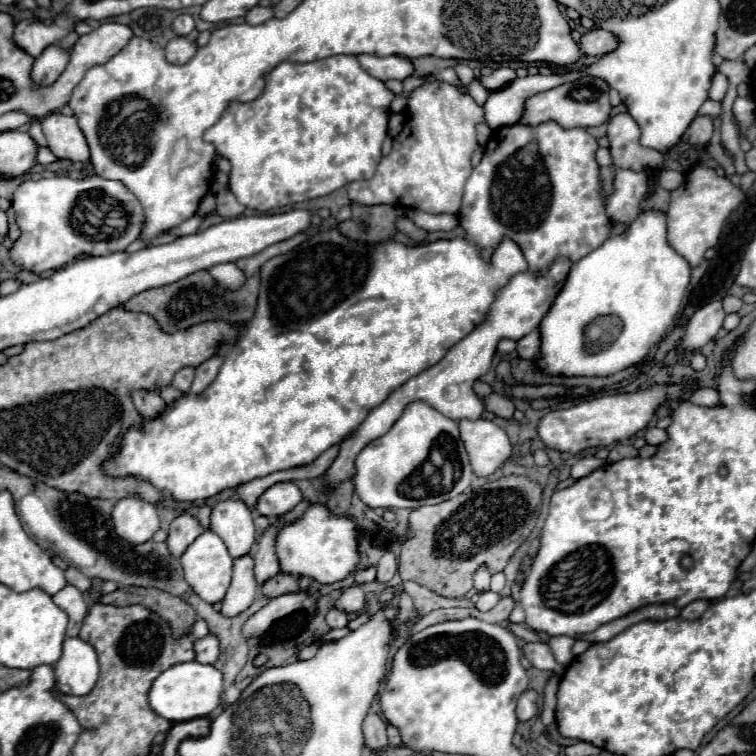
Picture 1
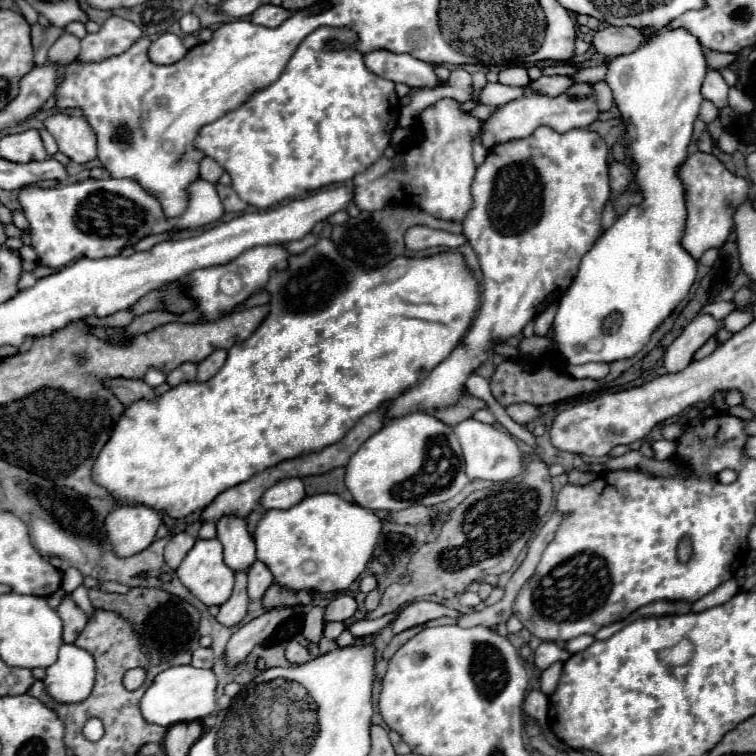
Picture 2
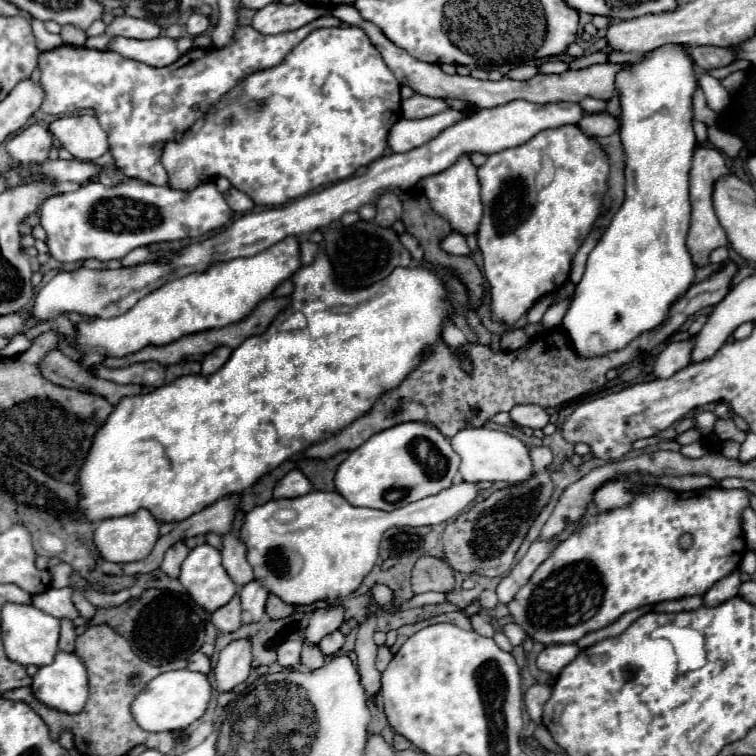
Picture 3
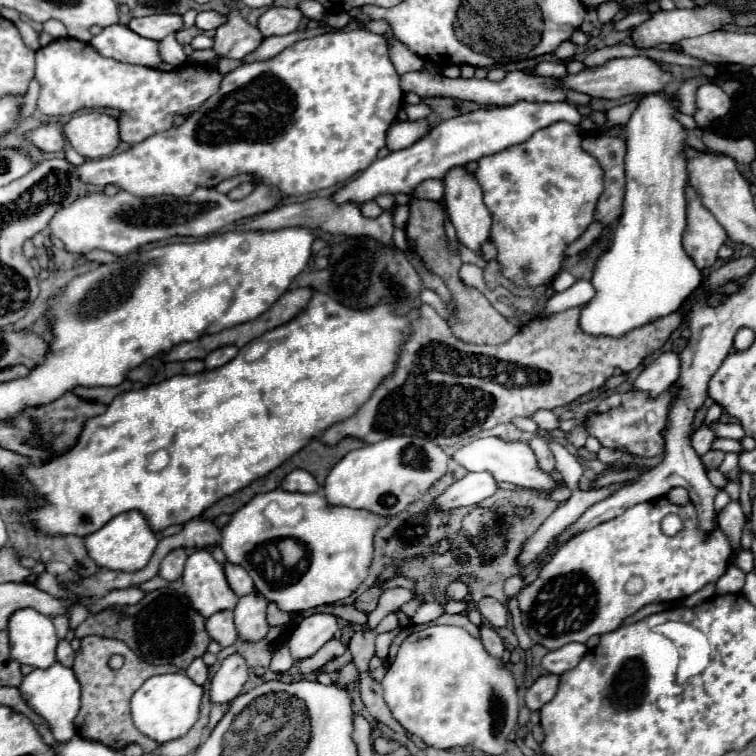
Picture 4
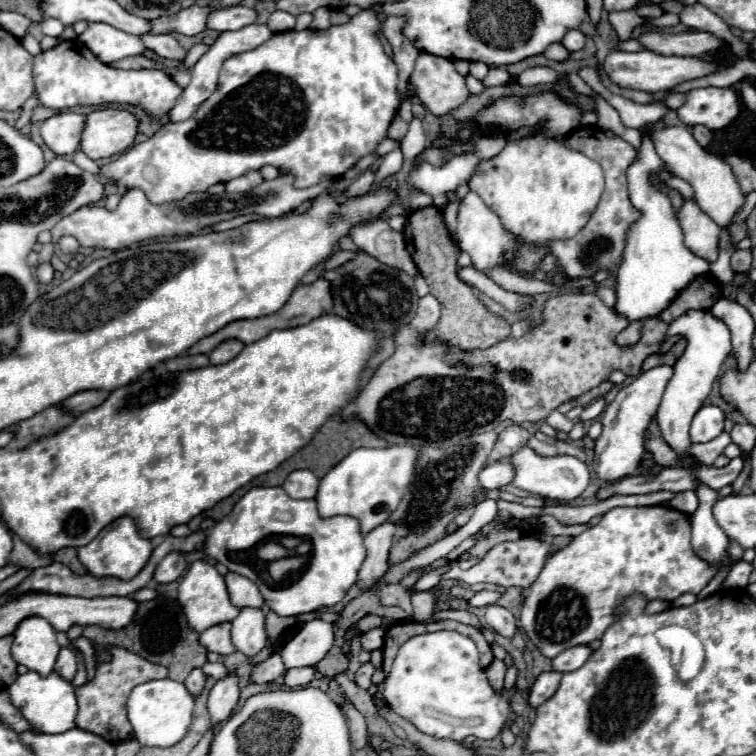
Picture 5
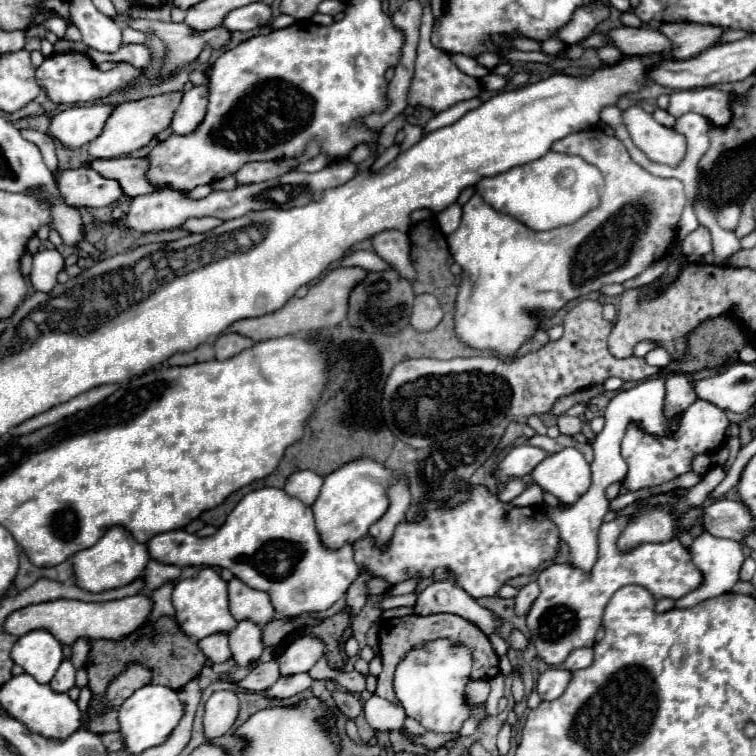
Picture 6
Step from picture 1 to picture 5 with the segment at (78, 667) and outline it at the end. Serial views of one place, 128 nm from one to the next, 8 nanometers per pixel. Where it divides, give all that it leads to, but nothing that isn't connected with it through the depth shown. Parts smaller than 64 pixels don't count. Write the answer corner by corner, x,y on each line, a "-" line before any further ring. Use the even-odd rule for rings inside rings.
26,672
16,678
16,682
8,688
8,694
12,696
12,704
20,708
24,718
34,724
38,732
44,734
62,734
72,730
78,706
76,706
76,694
72,682
64,680
58,672
50,672
48,676
40,676
38,672

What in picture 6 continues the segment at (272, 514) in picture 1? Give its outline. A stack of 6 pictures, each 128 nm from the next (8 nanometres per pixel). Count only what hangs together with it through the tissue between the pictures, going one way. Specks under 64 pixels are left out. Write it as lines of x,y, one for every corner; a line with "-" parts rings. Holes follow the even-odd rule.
300,470
300,472
290,474
286,480
286,486
284,486
284,490
290,496
302,500
308,506
318,498
320,488
322,488
322,478
318,474
314,474
312,470

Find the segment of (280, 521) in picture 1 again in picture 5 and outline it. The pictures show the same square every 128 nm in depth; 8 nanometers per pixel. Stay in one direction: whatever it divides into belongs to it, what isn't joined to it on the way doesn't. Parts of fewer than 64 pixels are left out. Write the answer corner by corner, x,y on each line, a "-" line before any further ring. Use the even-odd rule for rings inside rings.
246,606
232,620
232,642
242,654
256,656
264,648
266,644
264,616
266,616
264,608

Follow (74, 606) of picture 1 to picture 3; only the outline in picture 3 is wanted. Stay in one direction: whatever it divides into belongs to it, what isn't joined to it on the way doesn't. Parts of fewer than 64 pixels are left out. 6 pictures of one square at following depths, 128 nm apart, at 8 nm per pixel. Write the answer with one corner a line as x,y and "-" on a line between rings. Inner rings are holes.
62,620
62,632
60,632
60,650
64,652
72,652
74,650
74,642
76,642
76,628
72,624
72,620

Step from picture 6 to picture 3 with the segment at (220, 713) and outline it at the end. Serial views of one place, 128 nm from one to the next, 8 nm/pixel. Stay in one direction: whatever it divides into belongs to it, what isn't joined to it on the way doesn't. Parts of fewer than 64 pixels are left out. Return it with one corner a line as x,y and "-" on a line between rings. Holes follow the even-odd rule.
238,638
232,640
218,658
218,664
214,668
216,672
216,682
220,692
232,690
236,684
244,682
250,672
250,662
252,662
252,648
250,648
250,638

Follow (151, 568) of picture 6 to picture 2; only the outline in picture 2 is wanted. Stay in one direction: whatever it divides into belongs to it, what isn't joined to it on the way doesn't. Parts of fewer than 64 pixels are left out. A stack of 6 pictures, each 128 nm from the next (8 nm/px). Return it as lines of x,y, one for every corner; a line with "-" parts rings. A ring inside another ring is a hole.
178,532
174,536
170,536
166,550
164,550
164,560
170,568
178,568
180,562
184,560
184,556
188,554
188,550
194,546
194,538
188,532

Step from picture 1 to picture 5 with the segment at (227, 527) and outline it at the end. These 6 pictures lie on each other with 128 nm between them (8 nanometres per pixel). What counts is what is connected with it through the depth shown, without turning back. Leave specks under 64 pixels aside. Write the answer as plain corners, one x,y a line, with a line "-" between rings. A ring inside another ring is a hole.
228,572
226,586
228,586
228,594
230,594
232,604
238,608
244,608
244,606
260,608
264,604
264,598
260,596
260,590
256,588
256,584
242,574

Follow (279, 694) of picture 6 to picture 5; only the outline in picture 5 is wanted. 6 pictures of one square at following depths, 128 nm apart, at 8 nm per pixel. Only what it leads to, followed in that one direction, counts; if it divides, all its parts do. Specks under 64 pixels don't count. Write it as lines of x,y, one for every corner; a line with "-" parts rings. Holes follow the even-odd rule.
304,666
304,668
290,668
286,672
286,686
296,688
296,686
306,686
314,678
314,668

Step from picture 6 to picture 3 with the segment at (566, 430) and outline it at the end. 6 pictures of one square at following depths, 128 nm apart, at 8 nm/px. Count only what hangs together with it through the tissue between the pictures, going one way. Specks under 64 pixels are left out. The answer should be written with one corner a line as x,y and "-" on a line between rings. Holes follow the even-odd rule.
536,404
514,406
508,414
522,428
524,426
526,428
544,428
548,424
548,412
542,406
536,406

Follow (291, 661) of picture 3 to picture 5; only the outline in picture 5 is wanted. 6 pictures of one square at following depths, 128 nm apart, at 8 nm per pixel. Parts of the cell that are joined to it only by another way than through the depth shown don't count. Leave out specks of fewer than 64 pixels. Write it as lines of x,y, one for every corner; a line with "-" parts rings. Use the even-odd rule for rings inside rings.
272,654
268,660
260,662
254,666
254,672
252,672
252,680
254,682
274,682
278,676
282,676
286,672
286,666
280,658
280,654

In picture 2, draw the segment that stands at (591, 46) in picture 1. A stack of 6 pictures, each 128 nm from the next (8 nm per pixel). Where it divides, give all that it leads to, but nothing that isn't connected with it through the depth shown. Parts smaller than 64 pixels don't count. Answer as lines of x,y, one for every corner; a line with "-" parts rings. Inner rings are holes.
602,26
592,36
592,46
598,54
606,58
622,56
634,52
640,44
644,44
646,32
638,28
616,28
616,26

